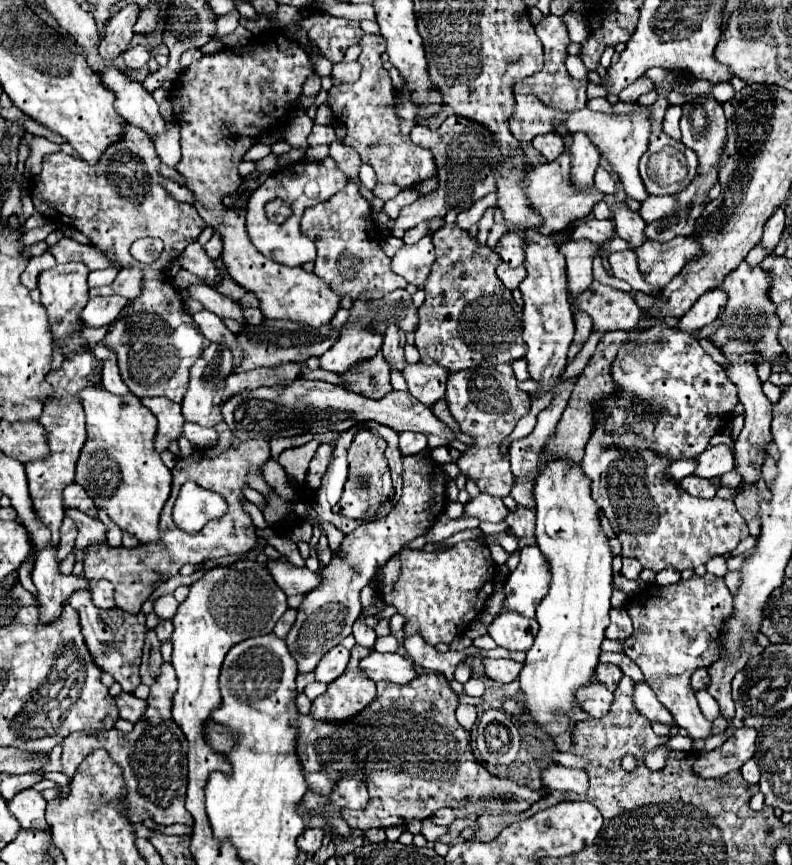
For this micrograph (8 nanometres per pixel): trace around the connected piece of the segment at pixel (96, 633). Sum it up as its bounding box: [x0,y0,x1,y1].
[70,589,146,693]

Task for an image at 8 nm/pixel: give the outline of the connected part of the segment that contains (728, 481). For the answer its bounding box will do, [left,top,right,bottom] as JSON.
[720,467,742,489]

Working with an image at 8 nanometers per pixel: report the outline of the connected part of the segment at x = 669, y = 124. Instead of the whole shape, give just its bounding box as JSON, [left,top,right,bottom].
[662,105,682,139]

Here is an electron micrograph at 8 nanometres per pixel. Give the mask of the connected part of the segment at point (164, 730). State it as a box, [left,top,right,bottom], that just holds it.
[62,661,194,827]

